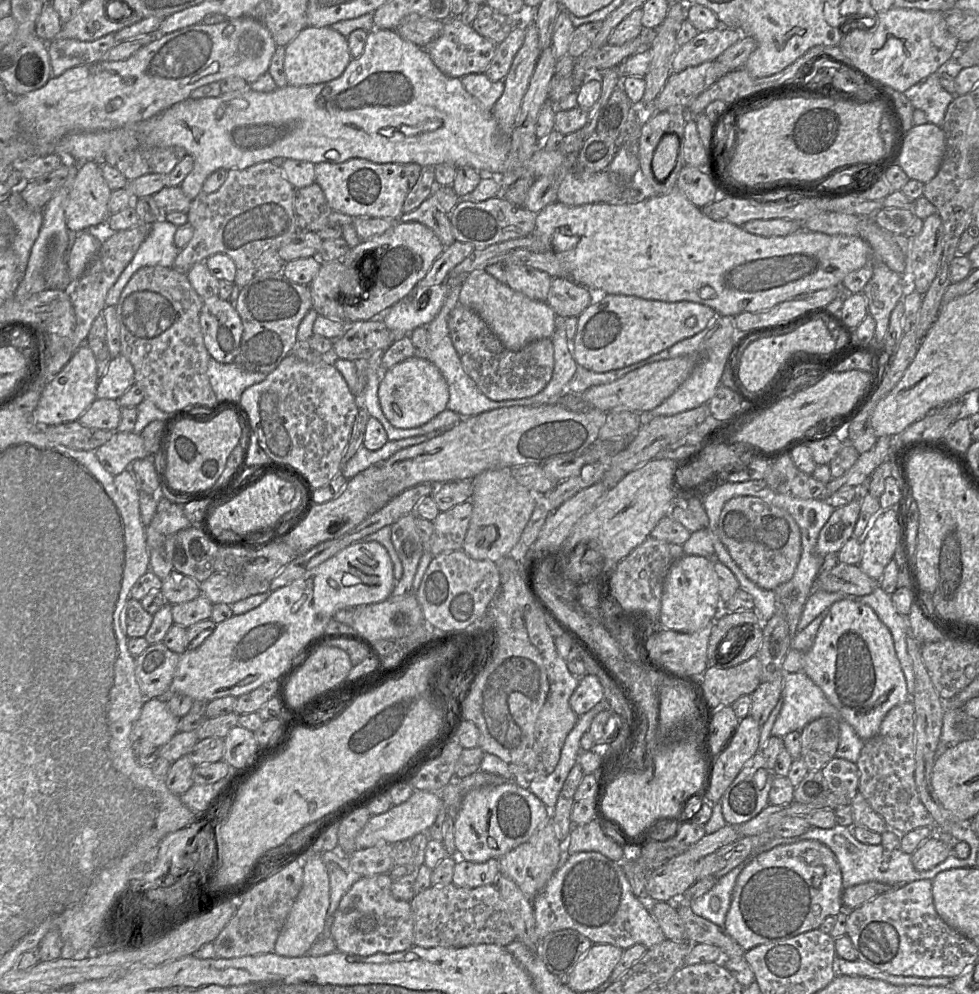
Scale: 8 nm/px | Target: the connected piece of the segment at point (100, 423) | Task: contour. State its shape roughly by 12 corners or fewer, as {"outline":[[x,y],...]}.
{"outline":[[95,399],[77,421],[86,427],[116,431],[117,400]]}

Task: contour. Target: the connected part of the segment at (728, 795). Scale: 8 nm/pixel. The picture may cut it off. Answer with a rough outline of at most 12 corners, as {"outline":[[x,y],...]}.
{"outline":[[761,753],[721,797],[739,826],[769,804],[775,776]]}

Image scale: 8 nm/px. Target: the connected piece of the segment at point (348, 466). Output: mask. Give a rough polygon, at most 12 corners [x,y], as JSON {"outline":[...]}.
{"outline":[[443,431],[395,441],[376,451],[362,445],[341,469],[350,480],[397,451],[425,442]]}

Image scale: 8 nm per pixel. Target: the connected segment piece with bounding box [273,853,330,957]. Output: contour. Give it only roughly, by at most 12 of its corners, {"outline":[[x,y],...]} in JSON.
{"outline":[[321,853],[302,887],[273,952],[305,955],[324,929],[330,883]]}

